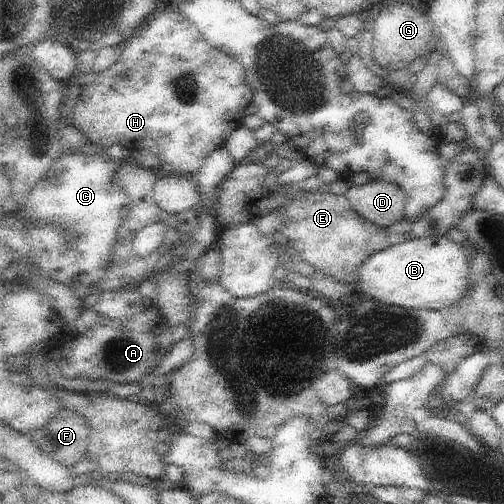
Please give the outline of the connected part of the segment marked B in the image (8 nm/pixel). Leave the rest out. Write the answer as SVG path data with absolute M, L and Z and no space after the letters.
M446 237L410 238L373 254L360 266L356 282L352 285L355 294L381 305L409 309L439 311L456 304L471 287L472 260L466 257L466 246Z

